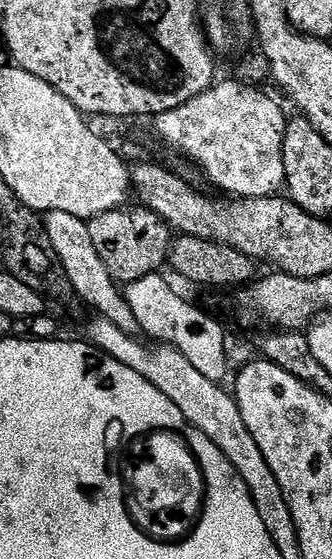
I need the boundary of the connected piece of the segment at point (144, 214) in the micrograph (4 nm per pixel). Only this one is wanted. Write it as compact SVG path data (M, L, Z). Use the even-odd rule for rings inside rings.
M143 206L132 207L115 208L87 221L94 250L98 250L98 258L106 262L106 270L110 270L112 277L124 286L138 278L159 273L160 267L165 267L168 249L174 239L168 225L158 214Z

